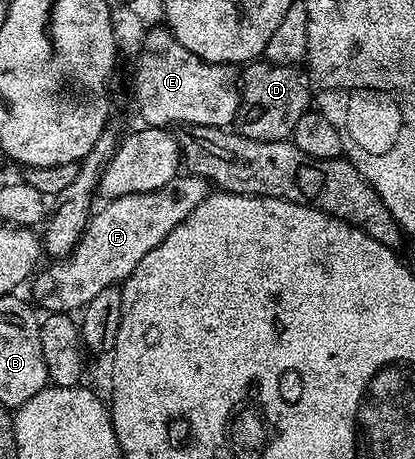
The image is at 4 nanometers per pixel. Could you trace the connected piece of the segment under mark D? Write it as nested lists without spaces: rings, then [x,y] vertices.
[[[263,59],[249,62],[241,72],[241,100],[236,131],[259,142],[289,140],[302,115],[314,99],[311,76],[299,66],[270,64]]]

